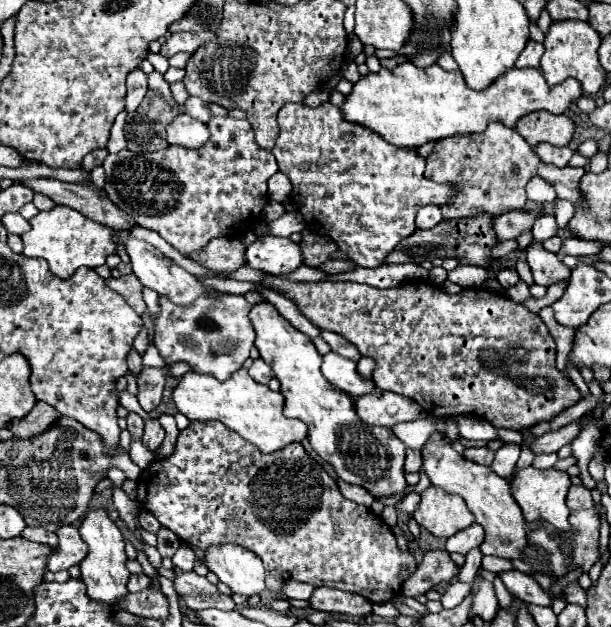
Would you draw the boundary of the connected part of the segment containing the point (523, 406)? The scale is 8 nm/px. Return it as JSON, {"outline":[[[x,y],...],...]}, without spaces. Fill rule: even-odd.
{"outline":[[[266,276],[264,282],[272,284],[278,292],[286,294],[314,326],[324,328],[324,330],[332,330],[332,332],[344,336],[346,340],[350,340],[360,350],[362,356],[368,356],[368,358],[376,360],[376,368],[374,368],[374,374],[372,374],[372,378],[376,380],[376,388],[408,396],[408,398],[416,400],[428,414],[434,414],[434,416],[476,414],[476,416],[488,420],[496,428],[524,430],[524,428],[530,428],[530,426],[534,426],[538,422],[552,420],[562,410],[566,410],[566,408],[570,408],[570,406],[574,406],[576,402],[582,400],[580,390],[574,384],[568,384],[568,380],[564,380],[564,374],[558,372],[558,368],[556,368],[556,344],[554,344],[554,338],[550,336],[548,328],[540,320],[540,316],[528,312],[522,304],[512,302],[508,296],[504,296],[500,292],[490,292],[486,288],[478,288],[478,290],[476,288],[464,288],[460,294],[452,296],[452,294],[442,292],[436,284],[428,284],[428,282],[416,282],[416,284],[406,284],[406,286],[388,288],[388,290],[378,290],[374,286],[356,284],[356,282],[328,282],[328,280],[324,280],[324,282],[290,282],[290,280],[274,278],[274,276]]]}

